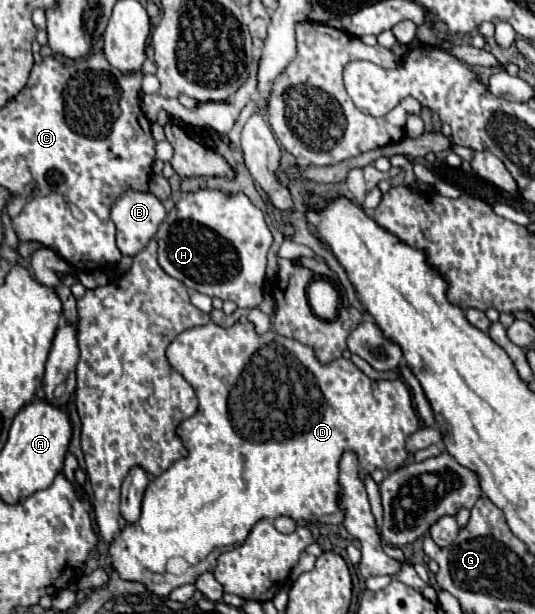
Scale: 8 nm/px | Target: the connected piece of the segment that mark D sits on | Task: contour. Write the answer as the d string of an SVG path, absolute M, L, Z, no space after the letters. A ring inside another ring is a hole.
M214 322L206 324L206 326L196 326L196 328L190 328L182 334L178 334L168 350L166 350L166 356L168 356L168 362L172 368L176 368L184 378L186 382L194 388L196 396L198 396L198 412L184 420L180 426L178 426L178 434L184 442L184 446L188 448L188 456L186 458L180 458L176 460L166 472L162 472L158 478L152 478L148 488L146 488L146 494L144 494L144 514L140 514L138 522L134 524L126 524L124 530L118 534L118 538L108 546L108 556L112 560L112 566L114 570L122 576L122 579L128 581L138 581L140 584L146 586L148 592L156 594L156 596L162 596L162 598L168 598L168 594L182 586L182 584L194 584L194 580L202 574L202 572L210 572L214 568L214 560L216 560L216 554L208 556L212 550L218 550L221 552L222 548L234 548L234 546L240 546L248 532L252 530L252 526L262 520L262 518L268 518L268 520L274 520L278 516L288 516L296 522L322 522L322 524L338 524L338 520L344 520L344 514L342 514L342 506L338 506L338 494L340 494L340 482L338 482L338 474L340 474L340 460L342 460L342 454L344 452L354 452L358 456L358 476L364 480L366 476L370 476L376 468L380 470L396 470L404 464L404 460L408 458L408 450L406 450L406 438L410 434L414 434L418 430L418 416L414 414L414 408L412 408L412 394L410 390L404 386L404 382L400 378L396 380L372 380L368 378L362 370L358 370L352 360L346 360L346 358L336 358L334 362L328 362L328 364L322 364L318 362L318 358L314 358L314 350L306 344L300 344L298 340L292 340L292 338L286 338L286 336L280 336L272 330L268 330L266 334L258 334L254 330L254 326L248 322L248 324L234 324L232 328L222 328ZM172 556L182 556L186 558L188 562L196 564L192 566L186 574L180 574L180 576L174 576L174 574L164 574L164 568L166 568L166 562L172 558Z

